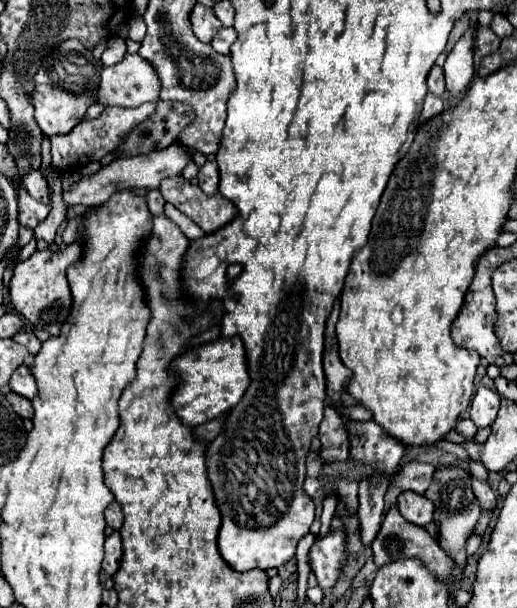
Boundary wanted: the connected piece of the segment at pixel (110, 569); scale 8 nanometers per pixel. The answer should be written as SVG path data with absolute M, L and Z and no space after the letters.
M114 532L112 536L106 538L106 556L104 556L104 562L102 562L102 570L108 574L108 576L114 576L120 568L120 562L122 562L122 538L120 538L120 532Z

